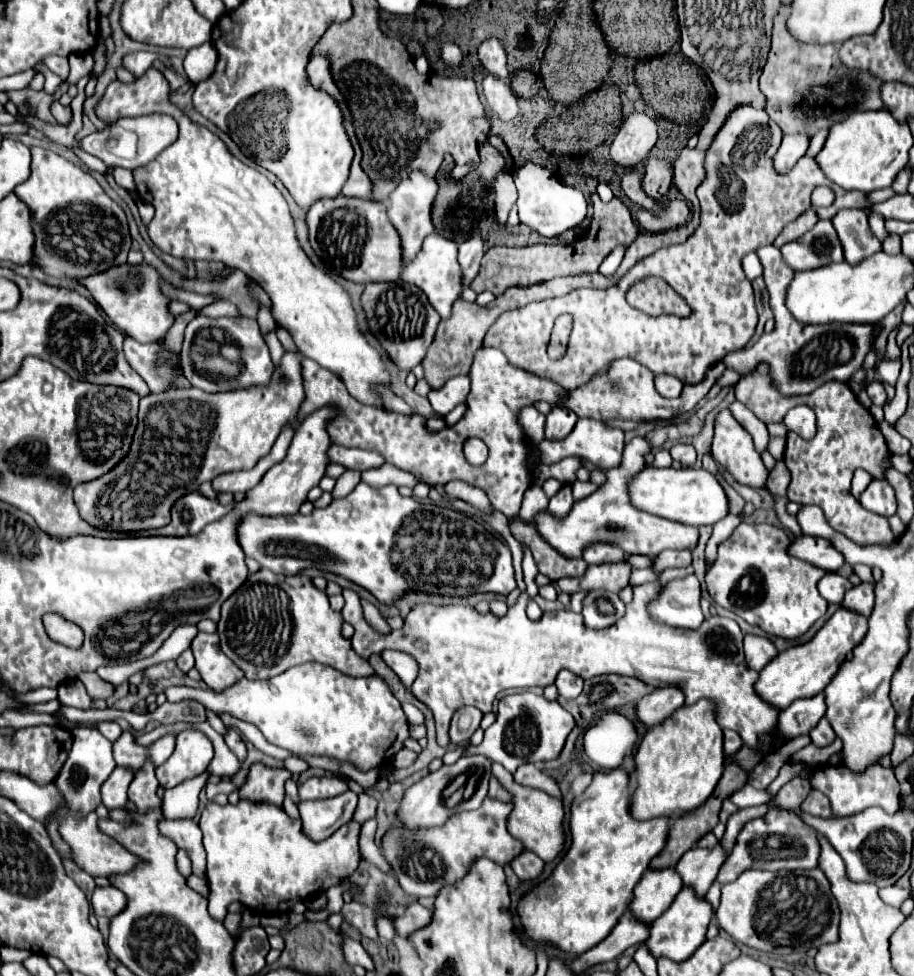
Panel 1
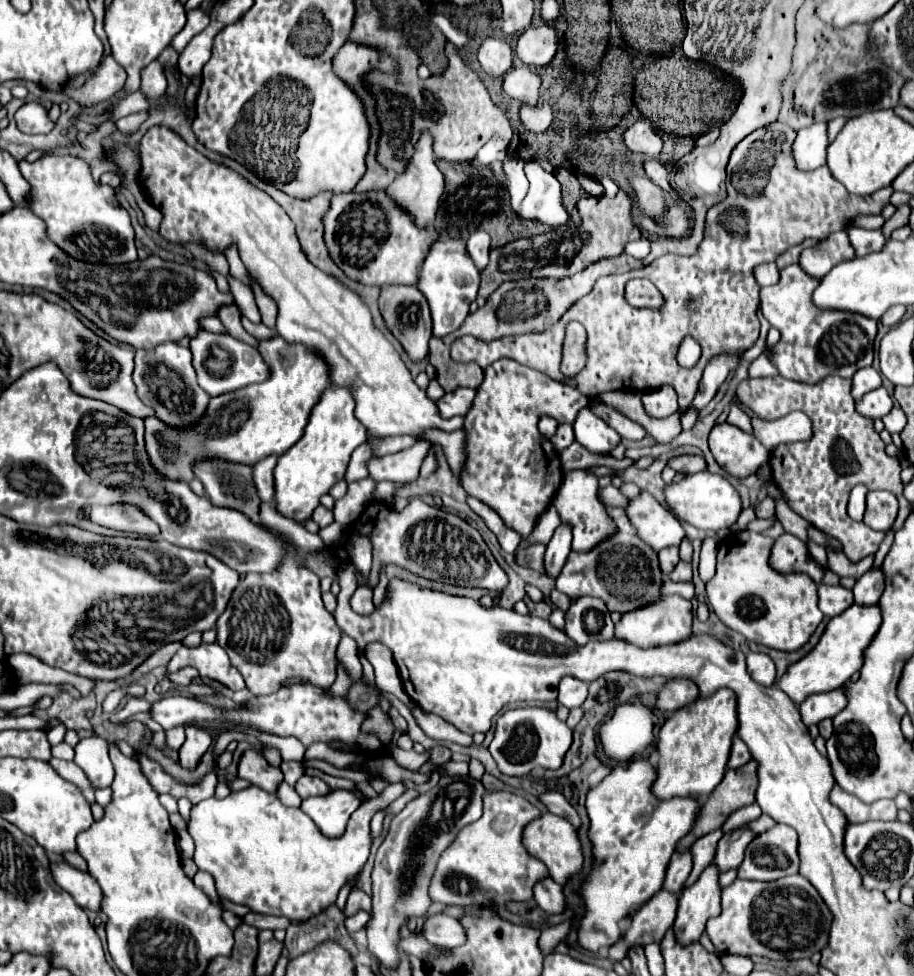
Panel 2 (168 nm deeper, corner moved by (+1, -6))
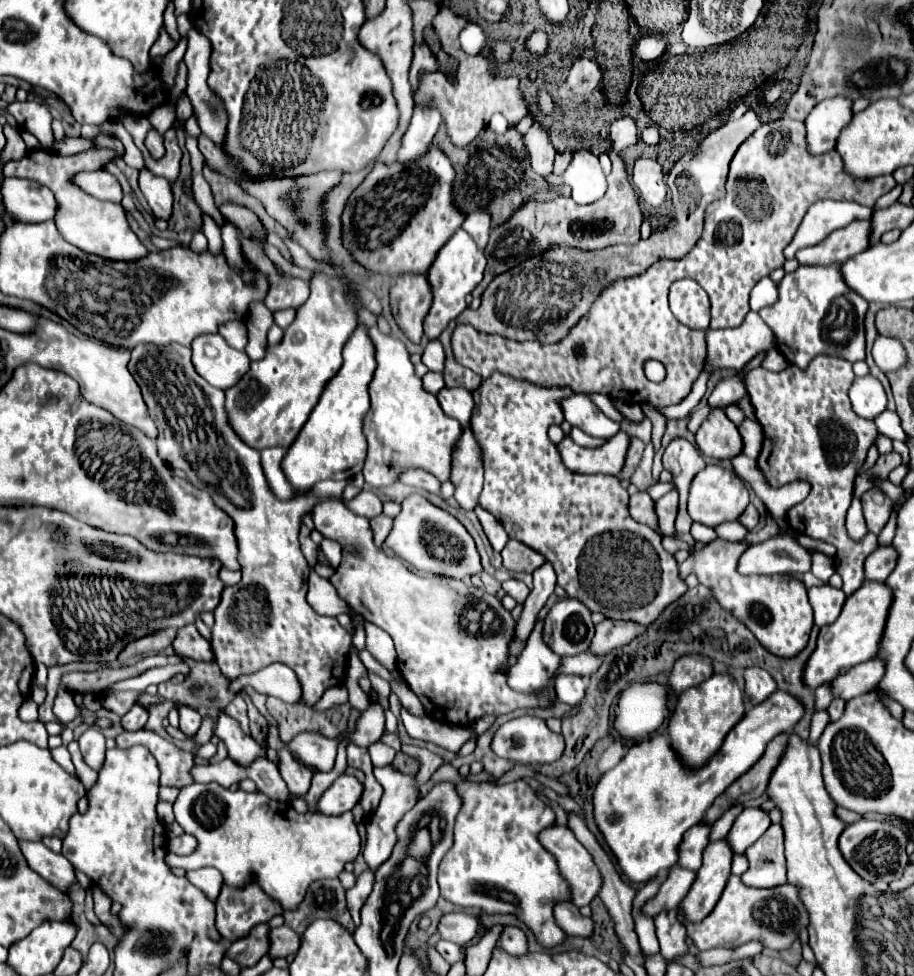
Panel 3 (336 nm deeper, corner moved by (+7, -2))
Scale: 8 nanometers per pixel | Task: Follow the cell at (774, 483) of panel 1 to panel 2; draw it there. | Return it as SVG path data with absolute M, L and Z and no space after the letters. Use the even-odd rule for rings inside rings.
M766 496L756 508L756 516L758 518L770 518L770 516L774 516L774 510L776 510L776 500L772 496Z

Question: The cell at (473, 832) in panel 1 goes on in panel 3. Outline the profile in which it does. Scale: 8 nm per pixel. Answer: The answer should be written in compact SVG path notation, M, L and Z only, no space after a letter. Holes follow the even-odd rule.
M464 780L456 784L456 792L462 800L462 808L456 816L458 822L454 826L454 846L440 862L440 896L458 906L482 908L482 912L486 914L516 916L534 932L534 938L542 948L554 948L562 944L566 940L566 934L554 920L554 906L558 902L570 902L572 890L558 870L556 858L538 840L538 834L542 830L556 826L554 810L548 804L544 804L538 798L536 790L532 790L524 780L508 784L496 784L494 780Z

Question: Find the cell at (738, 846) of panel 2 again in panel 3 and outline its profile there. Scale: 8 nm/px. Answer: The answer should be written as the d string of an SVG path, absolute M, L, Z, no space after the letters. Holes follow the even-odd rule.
M748 806L736 818L736 822L726 838L732 844L734 852L742 854L742 852L746 852L748 846L752 846L768 830L770 824L772 822L770 822L770 816L766 810L762 810L760 806Z

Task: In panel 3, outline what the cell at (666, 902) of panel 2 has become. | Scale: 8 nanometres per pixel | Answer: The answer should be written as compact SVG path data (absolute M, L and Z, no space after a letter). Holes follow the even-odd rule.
M672 866L668 872L668 880L660 886L658 894L646 902L644 912L648 916L656 916L660 908L678 908L680 902L686 898L694 880L696 880L696 872L686 870L682 866Z

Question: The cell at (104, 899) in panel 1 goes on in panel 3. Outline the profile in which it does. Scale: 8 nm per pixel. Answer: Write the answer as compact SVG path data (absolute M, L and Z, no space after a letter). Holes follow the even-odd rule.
M18 840L20 852L26 858L28 866L38 872L46 882L60 888L62 892L68 892L74 884L74 866L64 860L62 854L56 854L48 850L42 842L30 842L30 840Z

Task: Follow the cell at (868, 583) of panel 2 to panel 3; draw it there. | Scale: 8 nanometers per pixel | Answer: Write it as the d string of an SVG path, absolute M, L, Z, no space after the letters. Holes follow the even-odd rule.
M878 546L868 558L866 558L866 580L884 582L892 568L896 566L898 552L892 546Z

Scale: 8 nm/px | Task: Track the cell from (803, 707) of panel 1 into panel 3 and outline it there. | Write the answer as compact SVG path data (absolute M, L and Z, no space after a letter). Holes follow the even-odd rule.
M872 658L868 662L856 664L844 676L832 680L832 692L836 692L836 698L852 700L866 692L872 692L884 678L884 672L886 664L882 658Z

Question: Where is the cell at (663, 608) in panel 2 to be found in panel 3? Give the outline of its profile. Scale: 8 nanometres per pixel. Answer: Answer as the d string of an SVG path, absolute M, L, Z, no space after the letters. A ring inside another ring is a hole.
M602 620L596 624L596 634L592 638L590 650L596 656L606 656L612 648L628 644L632 636L638 636L644 632L644 626L638 624L624 624L622 620Z

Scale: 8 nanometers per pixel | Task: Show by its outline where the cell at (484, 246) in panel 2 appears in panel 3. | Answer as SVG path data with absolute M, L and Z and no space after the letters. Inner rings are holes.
M486 210L468 214L468 218L466 218L464 224L462 224L462 228L464 228L468 234L472 234L472 238L476 240L476 244L480 244L480 248L484 248L486 242L488 242L490 226L492 226L492 216L490 216L490 212L486 212Z

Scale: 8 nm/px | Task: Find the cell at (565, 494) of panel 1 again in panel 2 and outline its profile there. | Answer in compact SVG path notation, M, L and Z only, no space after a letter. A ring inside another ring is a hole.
M562 522L556 530L552 540L548 542L546 550L546 570L550 576L558 576L568 554L570 554L570 542L572 542L572 526Z

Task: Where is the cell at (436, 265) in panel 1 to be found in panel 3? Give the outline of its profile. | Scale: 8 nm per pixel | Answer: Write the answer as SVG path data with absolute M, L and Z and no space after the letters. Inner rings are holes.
M458 230L438 252L432 268L428 270L428 280L432 284L434 292L434 304L424 320L424 334L428 340L436 340L442 330L448 326L450 320L454 320L464 308L466 308L466 294L470 294L480 282L482 282L482 272L486 268L486 256L484 250L480 250L474 242L474 238L466 230Z

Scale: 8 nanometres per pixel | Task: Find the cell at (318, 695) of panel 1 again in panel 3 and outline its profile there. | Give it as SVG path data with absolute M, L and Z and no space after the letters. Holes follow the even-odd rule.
M134 704L132 710L122 716L122 728L126 732L136 732L136 730L142 730L142 726L146 724L146 720L148 720L148 712L142 706Z

